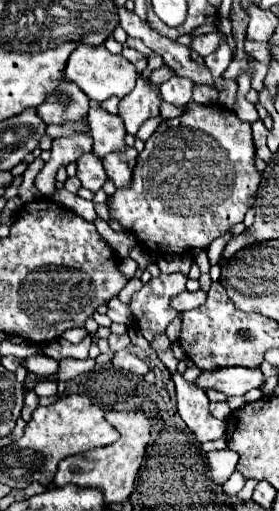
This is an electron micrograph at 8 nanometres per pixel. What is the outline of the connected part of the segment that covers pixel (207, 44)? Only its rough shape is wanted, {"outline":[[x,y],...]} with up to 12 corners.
{"outline":[[222,33],[194,37],[190,49],[200,57],[210,55],[220,43]]}

